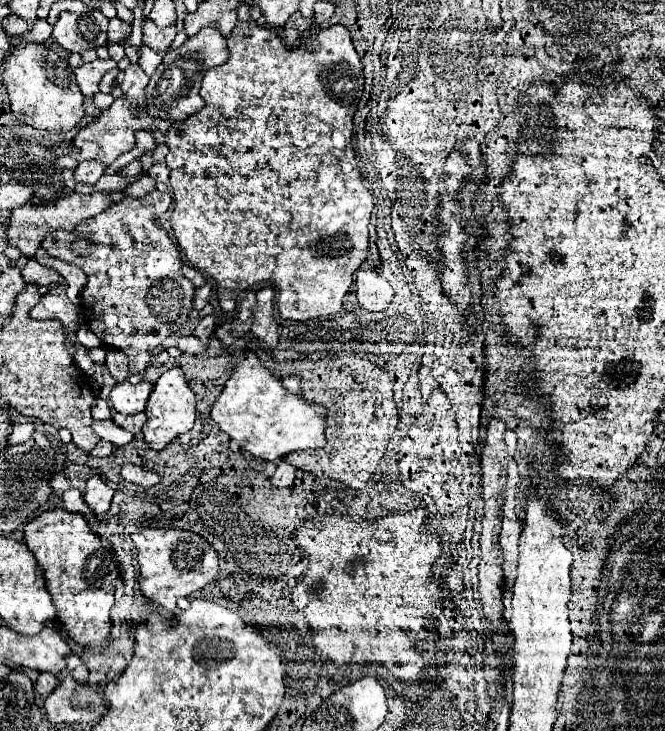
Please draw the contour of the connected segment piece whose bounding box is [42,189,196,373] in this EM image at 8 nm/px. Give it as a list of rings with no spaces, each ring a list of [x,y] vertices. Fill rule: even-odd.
[[[158,189],[140,199],[124,197],[104,213],[82,221],[74,231],[60,229],[42,241],[42,249],[50,257],[76,265],[86,273],[86,285],[80,291],[82,319],[104,345],[126,351],[130,373],[144,373],[156,347],[188,321],[194,303],[196,287],[180,271],[184,265],[180,251],[156,223],[170,203],[170,195]],[[80,237],[92,243],[90,253],[76,255],[70,251],[70,245]]]

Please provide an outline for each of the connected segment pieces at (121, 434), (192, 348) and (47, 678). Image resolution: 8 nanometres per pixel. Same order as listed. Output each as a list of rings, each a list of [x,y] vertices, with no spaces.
[[[94,421],[94,431],[102,439],[114,443],[116,447],[124,447],[124,445],[128,445],[134,439],[134,435],[130,431],[114,425],[114,421]]]
[[[188,335],[188,337],[182,337],[182,339],[178,341],[178,349],[184,351],[184,353],[190,353],[190,355],[198,355],[198,353],[202,353],[202,351],[206,349],[206,345],[200,343],[198,337]]]
[[[40,673],[40,677],[36,679],[36,691],[46,699],[56,687],[58,687],[58,677],[50,675],[50,673]]]

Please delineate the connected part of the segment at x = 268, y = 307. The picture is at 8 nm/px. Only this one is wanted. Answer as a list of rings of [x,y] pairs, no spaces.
[[[264,287],[256,293],[256,309],[252,319],[252,333],[262,339],[266,345],[278,345],[278,321],[276,321],[276,307],[274,307],[274,289]]]

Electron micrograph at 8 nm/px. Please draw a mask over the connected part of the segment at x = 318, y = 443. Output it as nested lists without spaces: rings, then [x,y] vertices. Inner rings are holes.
[[[252,353],[252,357],[246,355],[246,359],[234,367],[224,391],[212,407],[212,417],[242,449],[264,461],[276,461],[294,451],[322,449],[326,445],[326,407],[308,403],[302,395],[290,393],[282,385],[282,379],[274,377],[258,361],[256,353]]]

